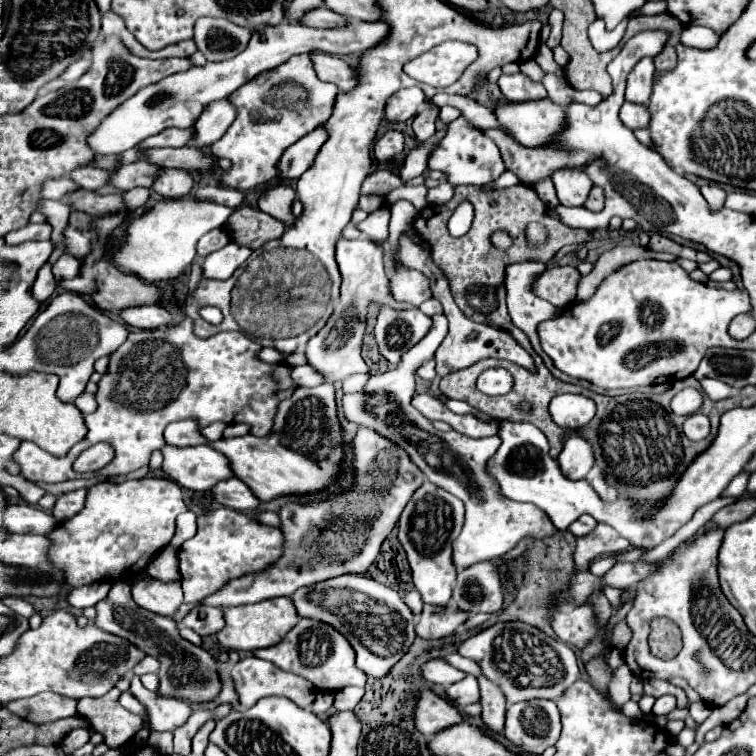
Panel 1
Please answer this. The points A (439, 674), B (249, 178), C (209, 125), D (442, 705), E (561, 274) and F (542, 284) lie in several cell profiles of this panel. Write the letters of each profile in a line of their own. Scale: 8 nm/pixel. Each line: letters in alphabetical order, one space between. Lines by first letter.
A
B
C
D
E F

